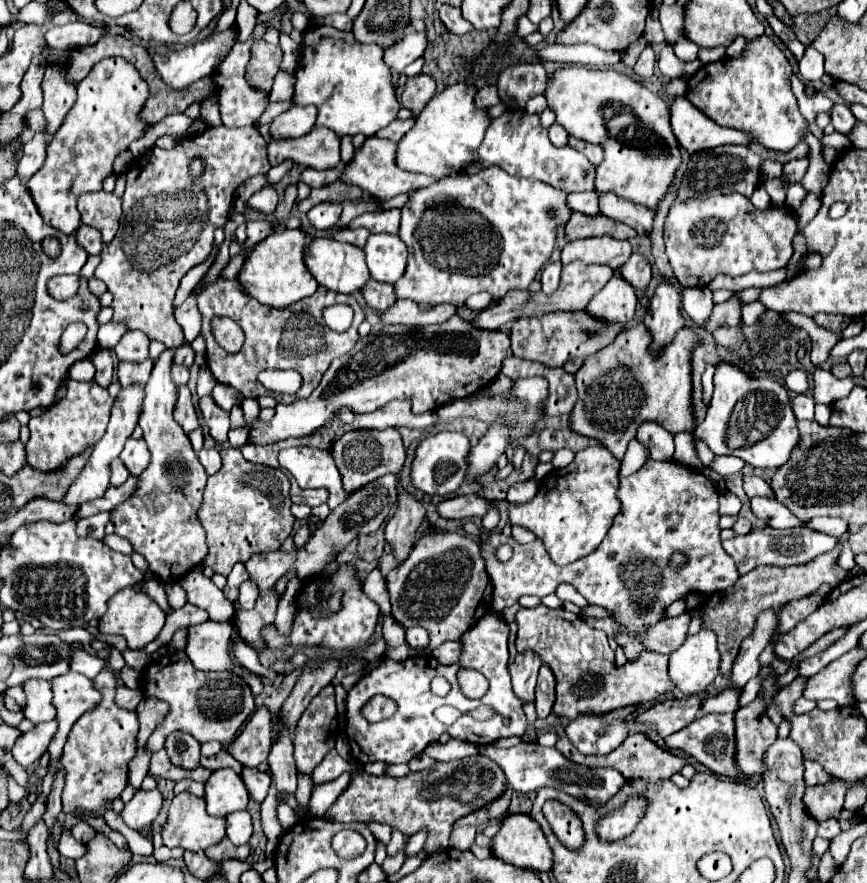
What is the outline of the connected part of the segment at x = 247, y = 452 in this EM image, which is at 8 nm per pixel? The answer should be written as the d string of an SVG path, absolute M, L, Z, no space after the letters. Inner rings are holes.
M287 439L287 441L281 441L281 443L273 443L269 447L255 447L255 445L243 445L243 455L245 459L253 461L253 463L263 463L267 467L279 467L277 463L277 453L285 447L293 447L297 445L299 439Z

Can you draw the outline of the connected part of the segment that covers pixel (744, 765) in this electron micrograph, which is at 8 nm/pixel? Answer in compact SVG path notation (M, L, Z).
M757 695L753 703L735 712L735 759L741 771L749 775L763 775L763 755L778 737L778 727L767 717L763 697Z

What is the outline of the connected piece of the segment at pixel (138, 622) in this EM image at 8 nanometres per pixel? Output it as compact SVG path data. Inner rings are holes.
M129 587L125 591L119 591L109 599L109 607L105 615L99 619L99 631L103 635L121 635L127 641L129 649L143 649L151 641L157 639L159 631L163 629L165 613L163 609L145 593L139 593L135 587Z

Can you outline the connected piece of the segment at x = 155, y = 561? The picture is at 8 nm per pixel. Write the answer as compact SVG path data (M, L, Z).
M165 349L155 359L153 373L145 387L147 397L139 427L143 429L143 439L151 451L151 463L139 475L135 493L111 511L115 533L125 537L133 545L133 551L147 559L151 573L161 579L161 583L177 583L177 579L183 579L193 567L201 565L209 553L205 529L197 517L203 503L207 473L199 463L187 433L181 431L173 419L177 401L177 383L171 379L173 355L175 349Z

